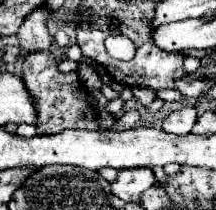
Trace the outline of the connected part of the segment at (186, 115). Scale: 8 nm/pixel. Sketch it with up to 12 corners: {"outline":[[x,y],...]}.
{"outline":[[195,107],[173,111],[163,131],[187,135],[197,121]]}

